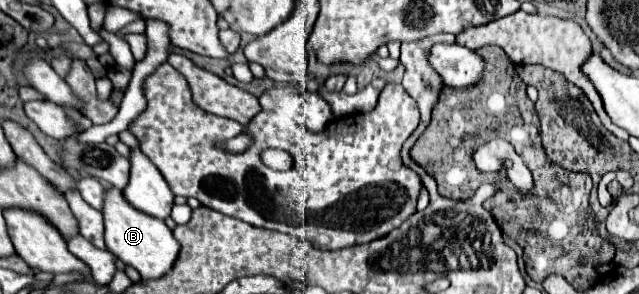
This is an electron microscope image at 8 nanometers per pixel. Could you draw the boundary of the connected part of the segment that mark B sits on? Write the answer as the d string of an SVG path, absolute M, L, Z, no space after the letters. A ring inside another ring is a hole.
M110 186L104 192L104 206L102 206L104 226L106 226L106 246L108 250L118 256L124 264L134 266L142 278L160 278L164 272L168 272L178 256L180 244L174 240L170 228L164 224L164 220L148 216L144 212L138 212L128 200L124 198L122 190Z

